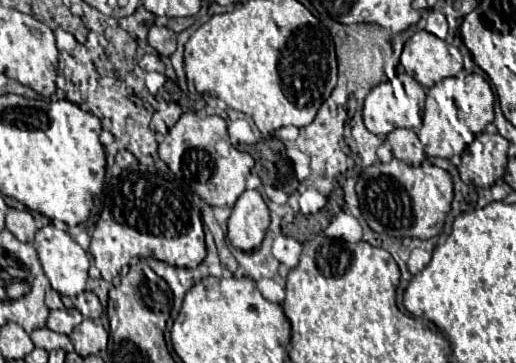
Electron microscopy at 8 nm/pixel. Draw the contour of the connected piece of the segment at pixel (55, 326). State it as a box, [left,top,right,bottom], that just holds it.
[48,307,82,335]

